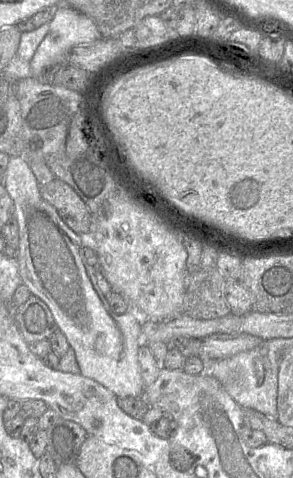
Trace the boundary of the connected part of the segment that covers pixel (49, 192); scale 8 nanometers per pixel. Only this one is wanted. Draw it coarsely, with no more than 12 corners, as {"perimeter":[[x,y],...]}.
{"perimeter":[[55,178],[39,185],[75,233],[91,228],[91,214],[79,195]]}

